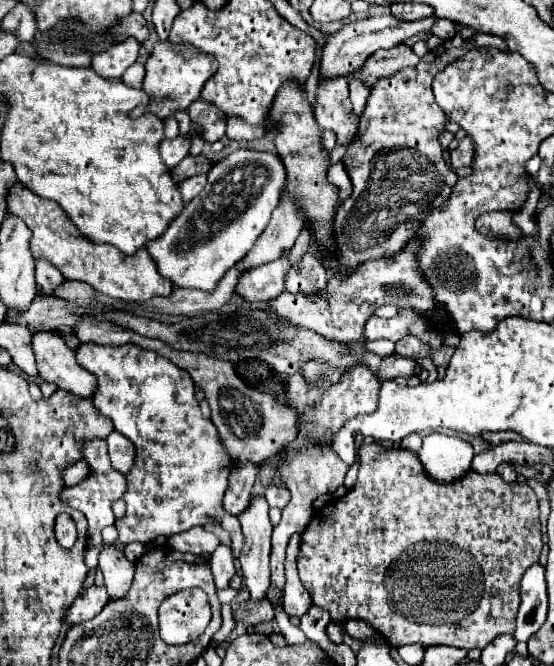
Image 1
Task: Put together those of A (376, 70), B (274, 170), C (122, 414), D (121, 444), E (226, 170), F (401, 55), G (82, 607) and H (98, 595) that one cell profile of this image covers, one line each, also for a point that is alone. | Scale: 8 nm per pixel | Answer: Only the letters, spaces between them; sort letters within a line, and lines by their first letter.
A F
B E
C
D
G H

